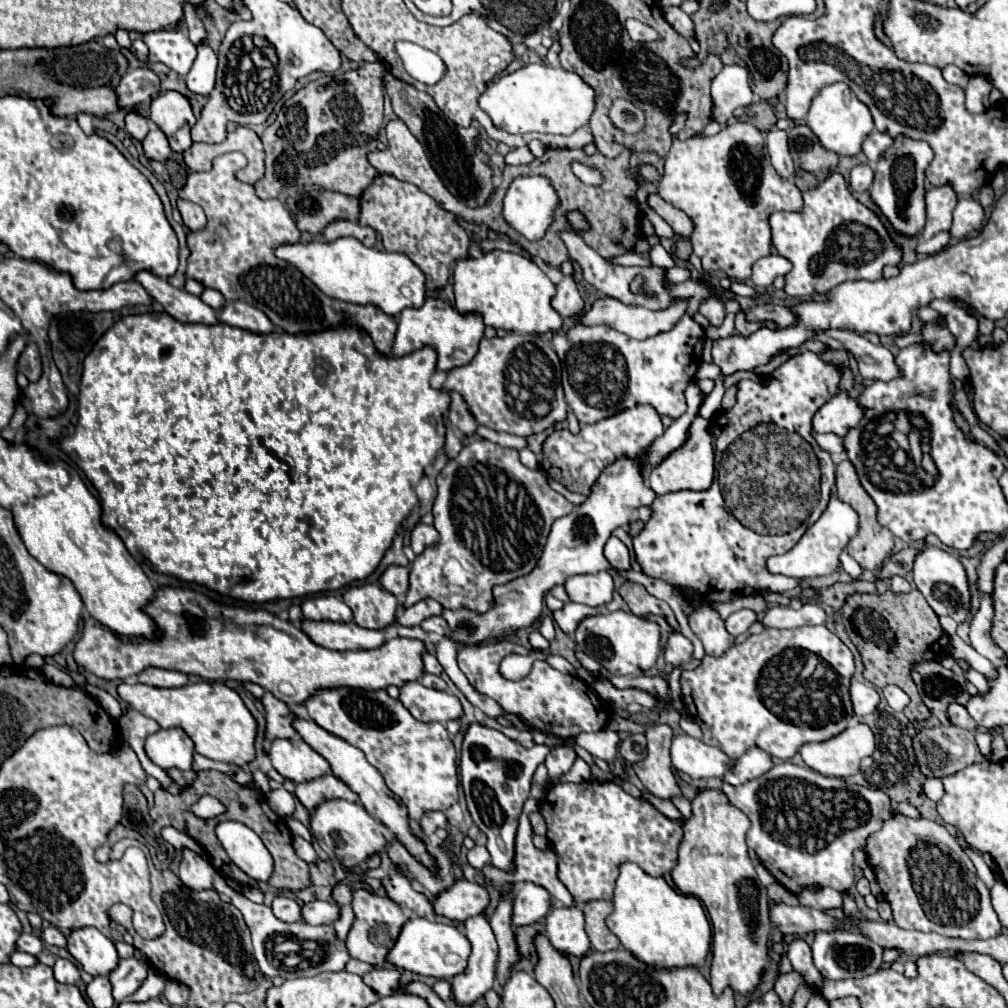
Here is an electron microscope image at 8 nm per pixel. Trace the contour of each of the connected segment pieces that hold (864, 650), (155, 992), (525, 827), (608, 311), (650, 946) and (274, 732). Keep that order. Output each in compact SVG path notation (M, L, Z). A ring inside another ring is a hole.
M914 589L904 595L888 593L888 607L882 595L860 595L854 593L846 599L844 607L844 627L850 631L852 643L858 647L864 661L864 677L876 685L878 689L894 683L904 689L910 697L908 719L910 721L926 721L930 717L928 707L920 701L920 693L912 681L912 669L920 661L940 661L950 655L948 635L938 623L936 613L932 613L924 595ZM882 613L882 621L880 621Z
M150 969L148 973L148 981L144 981L144 985L130 997L130 1001L150 1001L150 999L158 999L160 993L164 991L164 981L168 981L164 977L164 973L156 973L156 969Z
M530 797L526 803L524 803L524 811L522 811L522 815L520 815L520 825L518 825L518 833L516 833L516 873L512 875L512 877L508 877L508 873L496 873L496 869L492 869L492 865L486 865L484 869L482 869L482 873L484 873L484 877L492 883L492 885L496 885L496 883L500 883L500 885L508 885L508 883L522 883L522 881L530 881L530 883L534 883L534 885L540 885L540 887L544 887L546 891L550 891L550 895L558 901L558 903L562 903L562 905L574 905L574 899L572 899L572 895L570 895L570 891L564 887L564 883L558 879L558 857L556 857L556 853L552 851L552 849L548 849L548 851L540 851L540 849L536 849L534 845L532 845L532 827L530 827L530 821L528 821L528 813L532 813L532 811L538 811L538 799L534 799L534 797Z
M606 297L606 299L598 299L592 305L592 309L582 315L582 325L606 325L606 327L616 329L616 331L620 331L632 339L648 339L648 337L654 337L662 331L670 331L680 321L680 317L686 313L686 309L688 309L686 301L674 301L668 309L662 309L662 311L650 311L646 307L624 305L618 299Z
M636 863L620 865L614 889L614 911L608 915L608 929L620 939L622 947L654 969L702 967L710 951L712 931L706 913L696 897L682 895L662 877L644 873Z
M264 693L262 703L266 707L266 741L274 741L274 739L294 739L296 737L296 729L292 727L294 721L294 711L282 703L280 699L276 699L272 693Z

